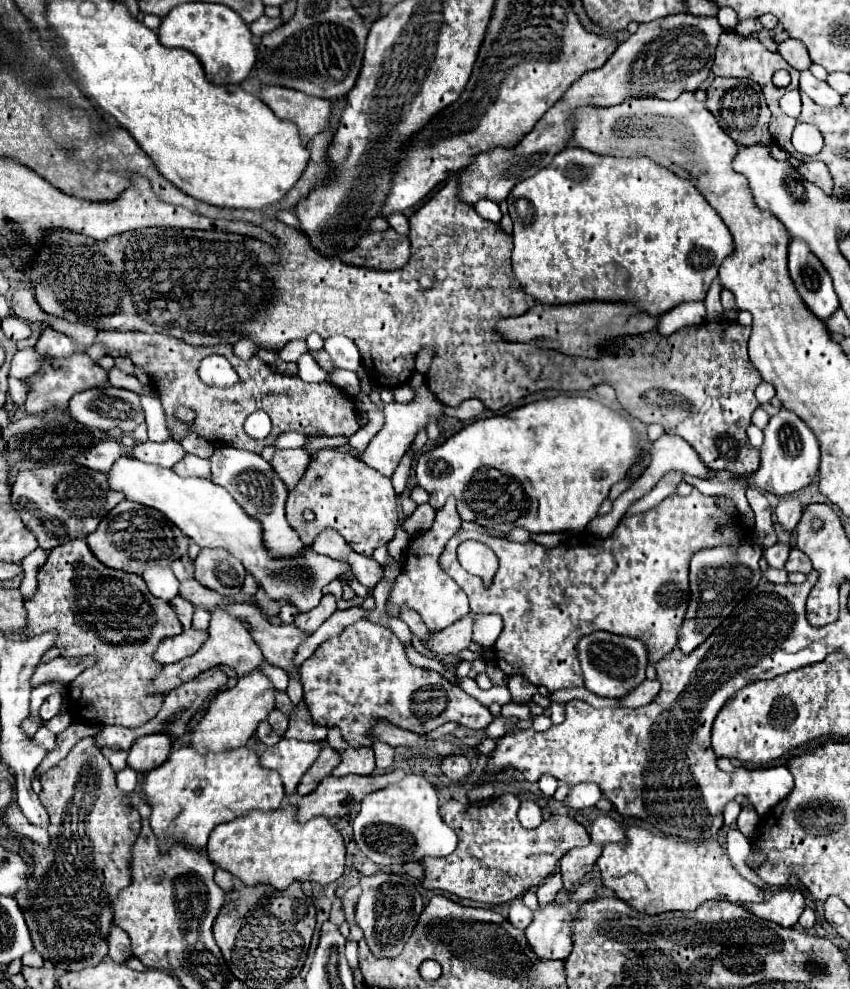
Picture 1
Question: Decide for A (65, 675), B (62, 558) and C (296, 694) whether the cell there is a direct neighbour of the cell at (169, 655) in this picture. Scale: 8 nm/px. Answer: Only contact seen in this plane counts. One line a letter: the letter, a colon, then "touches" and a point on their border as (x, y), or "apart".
A: apart
B: touches (158, 646)
C: apart

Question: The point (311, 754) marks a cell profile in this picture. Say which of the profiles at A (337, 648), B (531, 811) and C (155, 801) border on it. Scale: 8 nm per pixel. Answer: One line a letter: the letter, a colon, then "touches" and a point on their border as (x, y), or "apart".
A: apart
B: apart
C: touches (274, 772)

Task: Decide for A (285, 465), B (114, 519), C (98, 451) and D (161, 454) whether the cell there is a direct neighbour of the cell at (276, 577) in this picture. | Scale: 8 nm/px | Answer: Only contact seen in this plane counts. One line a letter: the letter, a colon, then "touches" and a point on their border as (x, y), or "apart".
A: apart
B: touches (166, 517)
C: touches (115, 461)
D: touches (151, 463)

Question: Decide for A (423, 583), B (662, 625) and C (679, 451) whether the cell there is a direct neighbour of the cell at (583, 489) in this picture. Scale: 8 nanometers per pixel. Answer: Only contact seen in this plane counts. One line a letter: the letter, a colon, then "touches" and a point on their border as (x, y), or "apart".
A: touches (455, 507)
B: touches (576, 532)
C: touches (590, 522)

